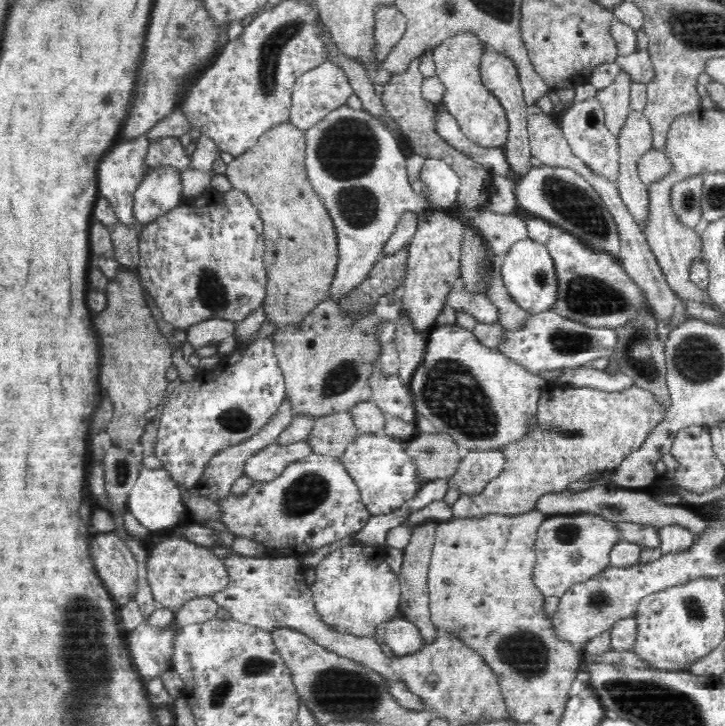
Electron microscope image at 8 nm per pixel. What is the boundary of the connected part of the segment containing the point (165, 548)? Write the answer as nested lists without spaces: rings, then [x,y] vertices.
[[[166,531],[166,536],[154,545],[147,546],[146,568],[147,581],[153,592],[156,604],[177,611],[188,600],[200,596],[212,597],[216,592],[226,588],[229,574],[223,560],[218,558],[211,549],[198,546],[184,536],[177,536]]]

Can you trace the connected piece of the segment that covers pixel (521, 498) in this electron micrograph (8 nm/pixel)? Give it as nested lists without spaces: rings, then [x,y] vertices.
[[[550,384],[540,395],[538,412],[527,424],[527,436],[500,449],[505,459],[502,472],[486,484],[480,494],[460,495],[452,505],[452,519],[483,519],[487,515],[514,517],[537,511],[538,499],[543,495],[566,491],[570,483],[596,470],[615,469],[626,456],[644,444],[667,412],[668,409],[660,405],[654,395],[635,385],[622,392],[605,392],[589,387]]]

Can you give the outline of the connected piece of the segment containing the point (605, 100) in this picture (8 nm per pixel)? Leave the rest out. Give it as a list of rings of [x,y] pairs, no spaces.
[[[620,71],[618,78],[608,88],[597,91],[595,96],[605,114],[604,125],[616,136],[630,114],[629,98],[632,83],[630,75],[626,71]]]

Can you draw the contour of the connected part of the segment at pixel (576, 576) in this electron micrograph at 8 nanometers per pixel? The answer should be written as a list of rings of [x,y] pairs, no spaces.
[[[593,513],[548,516],[540,525],[535,540],[536,564],[532,575],[535,587],[545,598],[561,597],[573,584],[588,580],[608,568],[610,566],[610,551],[622,543],[623,539],[620,526]]]

